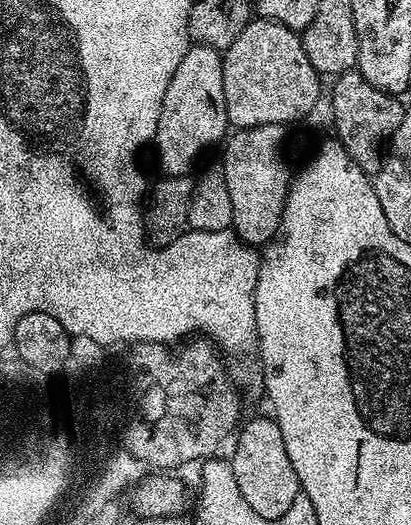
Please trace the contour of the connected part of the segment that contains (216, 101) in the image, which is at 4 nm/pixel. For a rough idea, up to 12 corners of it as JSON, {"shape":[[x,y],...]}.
{"shape":[[188,46],[161,101],[163,175],[228,134],[222,54]]}

